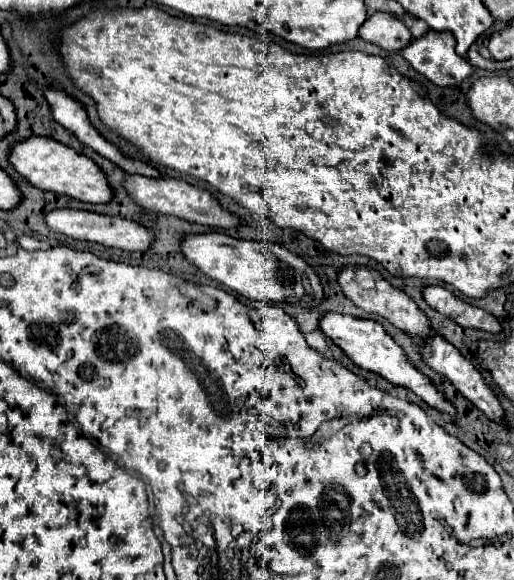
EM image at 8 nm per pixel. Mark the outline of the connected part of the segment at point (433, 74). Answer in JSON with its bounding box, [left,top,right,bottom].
[402,30,474,86]

